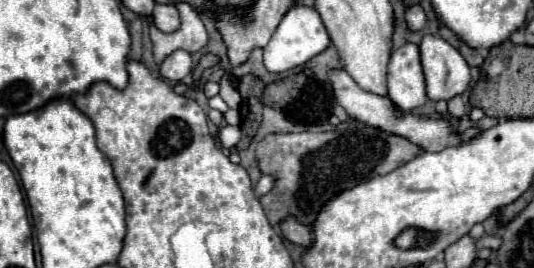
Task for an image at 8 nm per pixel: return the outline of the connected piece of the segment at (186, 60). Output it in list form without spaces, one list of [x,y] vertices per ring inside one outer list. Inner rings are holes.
[[[178,49],[174,53],[170,53],[162,65],[160,65],[160,75],[164,79],[170,79],[174,83],[178,83],[180,79],[184,79],[188,73],[192,71],[192,57],[188,51]]]

